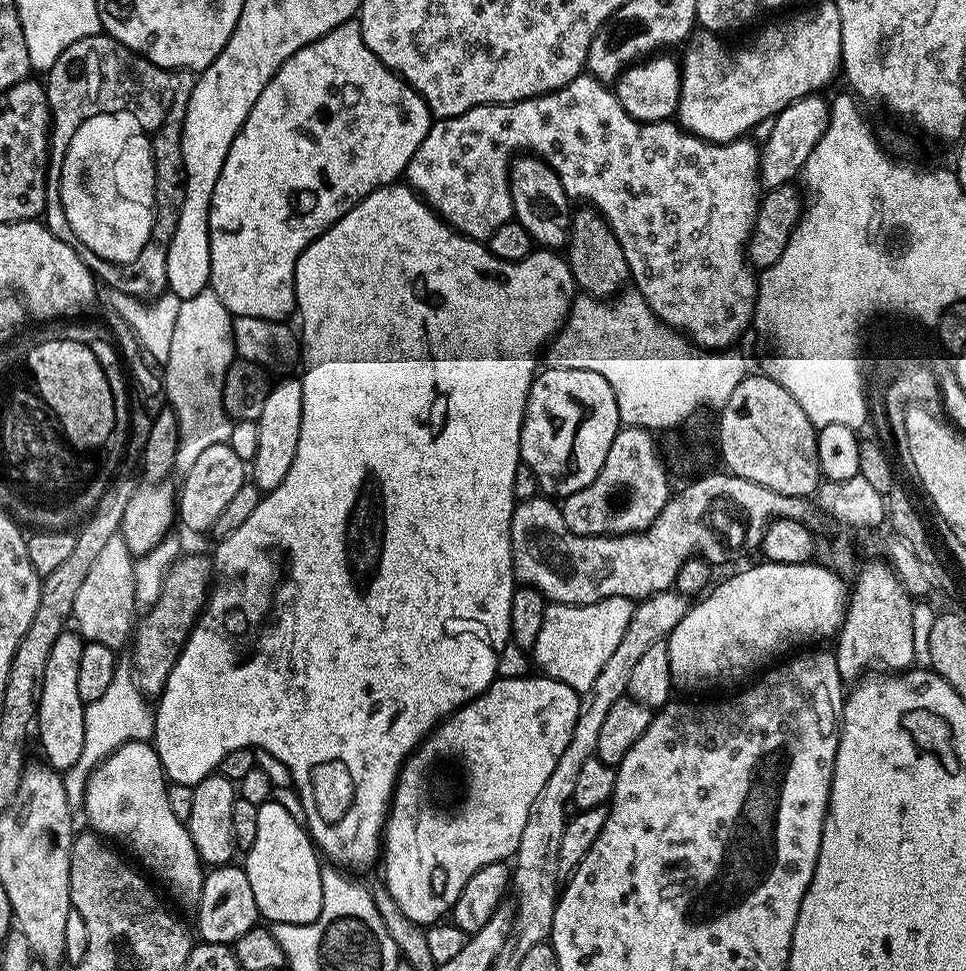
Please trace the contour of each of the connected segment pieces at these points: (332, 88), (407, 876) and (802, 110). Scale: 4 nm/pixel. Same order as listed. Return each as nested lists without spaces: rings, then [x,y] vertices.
[[[359,19],[342,22],[342,26],[330,30],[322,38],[302,46],[302,50],[286,58],[286,62],[282,62],[274,78],[270,78],[268,85],[258,94],[258,102],[254,102],[246,122],[242,122],[242,130],[238,130],[230,146],[230,154],[226,154],[226,162],[222,162],[222,174],[218,174],[214,198],[210,198],[210,288],[218,294],[218,298],[222,298],[226,310],[231,312],[233,317],[250,315],[252,318],[287,321],[287,316],[293,315],[296,307],[296,263],[306,246],[340,221],[359,200],[366,199],[374,190],[385,188],[387,184],[397,183],[407,173],[410,158],[414,158],[414,150],[422,146],[422,138],[428,136],[428,130],[433,123],[434,117],[423,98],[368,49],[360,33]]]
[[[529,674],[522,678],[506,678],[495,679],[492,685],[484,691],[481,696],[471,700],[468,704],[452,713],[450,716],[445,716],[419,744],[416,749],[412,751],[411,756],[400,765],[400,776],[396,779],[396,786],[392,789],[392,803],[388,805],[388,820],[384,823],[384,835],[382,837],[382,864],[384,860],[384,880],[388,892],[394,898],[394,902],[398,902],[398,906],[402,910],[402,914],[406,914],[406,918],[410,918],[418,925],[431,926],[437,922],[443,921],[449,915],[454,906],[454,902],[458,902],[458,894],[462,894],[462,886],[466,886],[466,882],[470,882],[470,877],[473,874],[478,874],[478,870],[482,870],[482,866],[490,866],[491,864],[498,864],[507,861],[509,857],[515,853],[518,842],[522,838],[522,830],[526,827],[526,818],[530,815],[530,806],[534,806],[534,798],[538,798],[538,794],[542,791],[542,786],[546,786],[546,778],[550,778],[550,773],[553,772],[554,766],[558,766],[558,758],[562,758],[562,753],[566,751],[566,746],[570,743],[570,738],[574,734],[574,722],[578,722],[578,710],[580,709],[581,693],[576,692],[570,686],[566,686],[566,682],[558,682],[554,678],[543,674]]]
[[[813,94],[798,98],[798,102],[786,106],[782,118],[771,121],[772,129],[768,132],[768,141],[760,148],[760,182],[765,189],[791,184],[803,173],[806,158],[810,158],[814,146],[818,146],[818,140],[822,138],[822,134],[826,134],[828,121],[834,116],[830,104],[822,97],[823,95]]]

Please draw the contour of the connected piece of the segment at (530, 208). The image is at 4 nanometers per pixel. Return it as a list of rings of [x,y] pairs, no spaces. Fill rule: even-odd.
[[[535,154],[517,155],[508,170],[508,185],[512,199],[512,215],[528,231],[533,245],[544,250],[567,249],[572,233],[574,208],[552,167]]]

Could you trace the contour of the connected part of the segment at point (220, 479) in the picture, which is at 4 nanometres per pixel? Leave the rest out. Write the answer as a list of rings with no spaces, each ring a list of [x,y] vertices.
[[[227,444],[210,446],[190,466],[188,472],[183,473],[181,484],[178,484],[178,520],[185,524],[192,532],[204,532],[215,529],[222,510],[226,510],[234,494],[246,482],[246,462],[234,454]]]

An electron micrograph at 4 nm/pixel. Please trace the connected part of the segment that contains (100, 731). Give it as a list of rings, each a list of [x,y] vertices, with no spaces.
[[[120,662],[116,665],[114,682],[102,693],[102,698],[84,706],[84,741],[82,754],[78,762],[69,772],[63,773],[64,789],[68,804],[73,810],[83,809],[84,791],[91,774],[108,756],[114,754],[123,744],[130,744],[135,740],[153,739],[156,731],[156,717],[151,703],[140,692],[136,685],[136,677],[132,675],[132,665]]]

